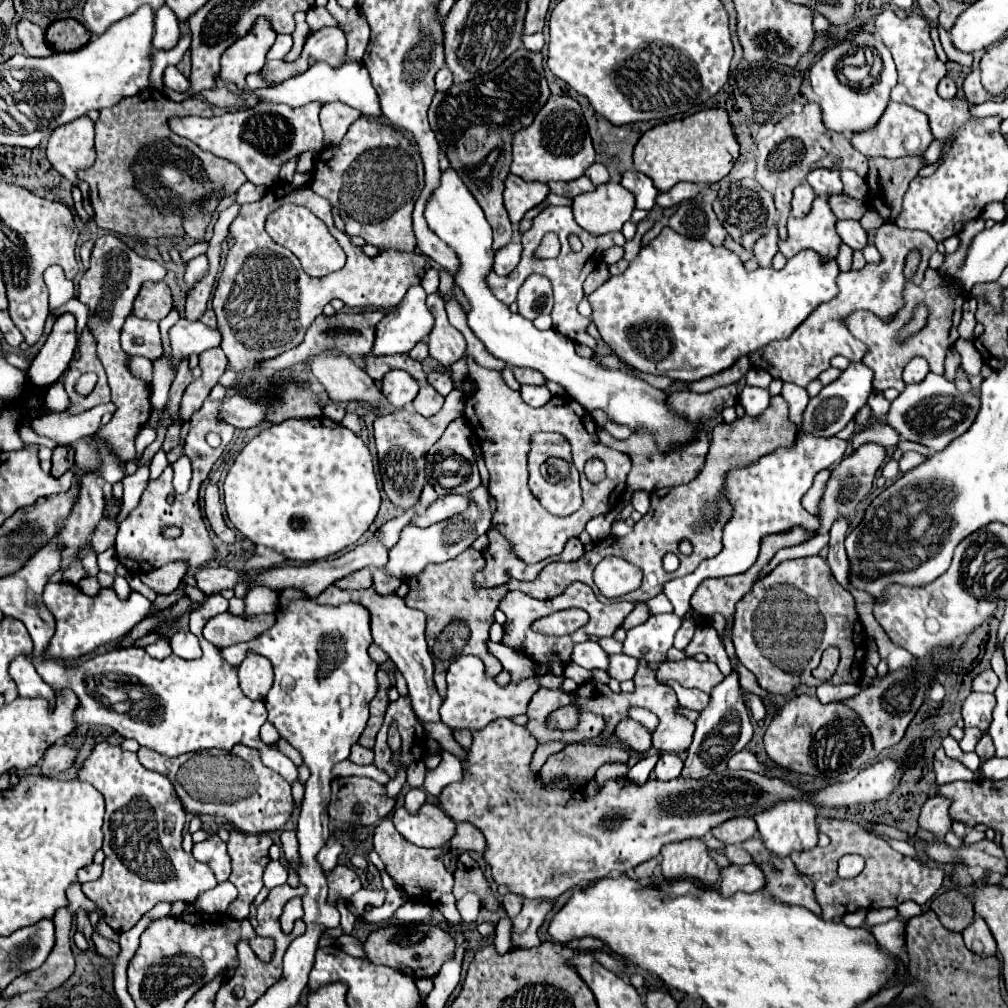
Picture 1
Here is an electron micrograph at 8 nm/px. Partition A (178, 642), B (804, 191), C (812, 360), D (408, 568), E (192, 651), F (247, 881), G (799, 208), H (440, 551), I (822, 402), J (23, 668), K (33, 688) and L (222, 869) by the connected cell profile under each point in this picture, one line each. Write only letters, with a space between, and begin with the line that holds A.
A E
B G
C
D H
F
I
J K
L

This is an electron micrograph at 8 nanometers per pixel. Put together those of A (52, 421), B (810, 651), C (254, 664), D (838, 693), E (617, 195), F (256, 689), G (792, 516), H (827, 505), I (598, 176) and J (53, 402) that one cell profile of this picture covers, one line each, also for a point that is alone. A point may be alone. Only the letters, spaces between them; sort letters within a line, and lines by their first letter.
A
B
C F
D
E
G
H
I
J

